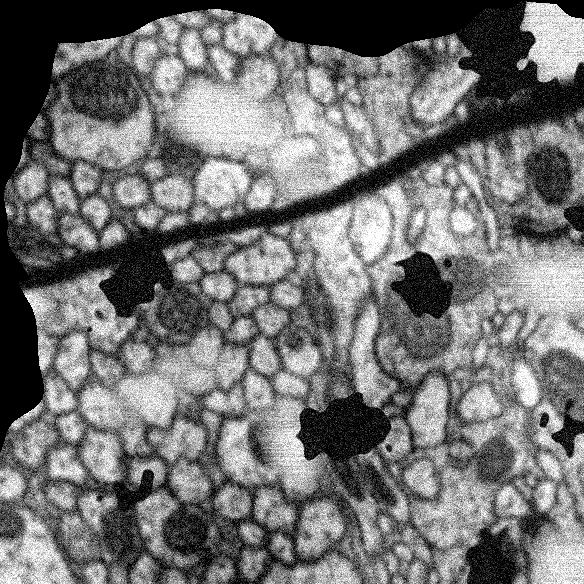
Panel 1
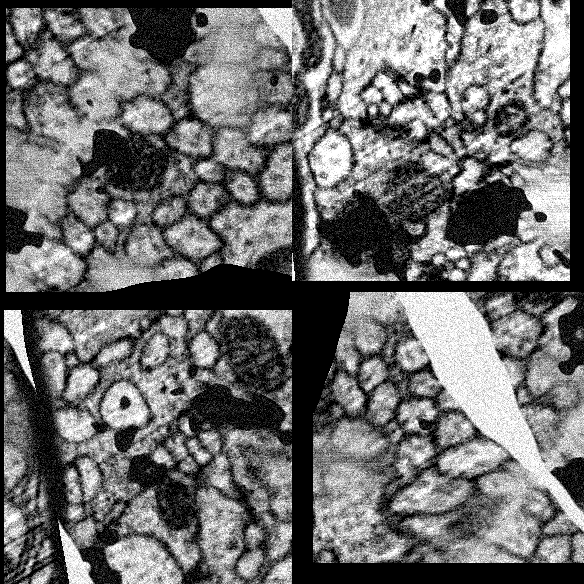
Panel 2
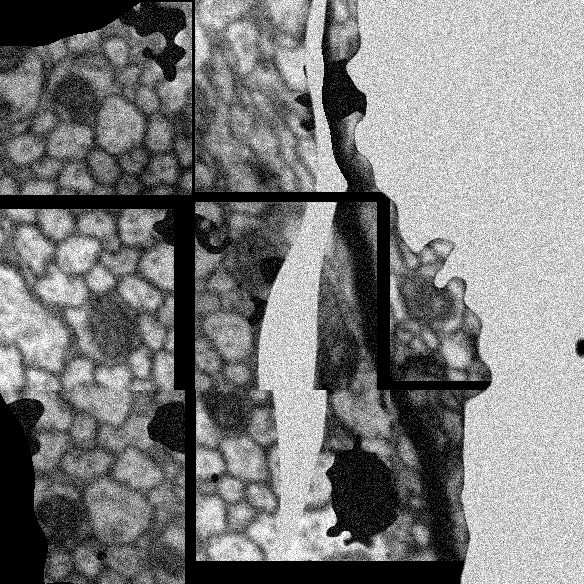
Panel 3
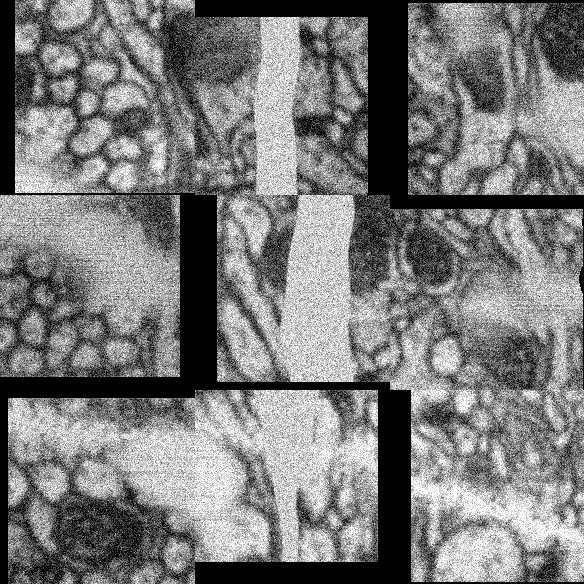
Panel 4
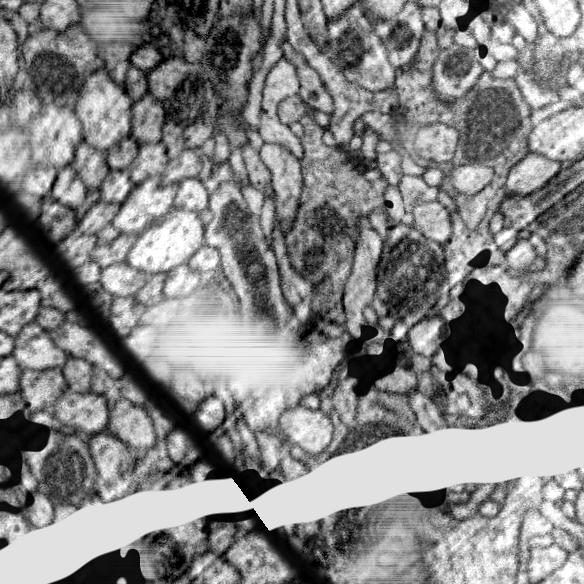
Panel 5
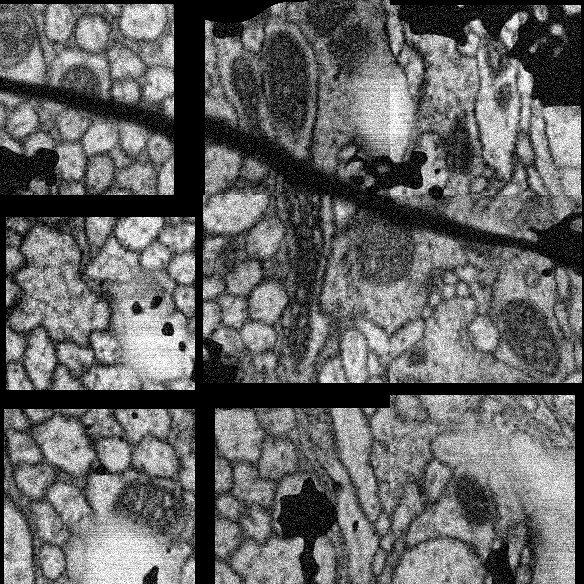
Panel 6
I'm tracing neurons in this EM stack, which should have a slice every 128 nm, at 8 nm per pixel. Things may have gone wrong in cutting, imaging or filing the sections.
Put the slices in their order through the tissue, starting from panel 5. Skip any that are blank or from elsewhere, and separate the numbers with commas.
5, 3, 1, 2, 6, 4

